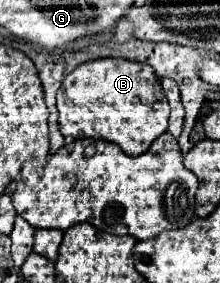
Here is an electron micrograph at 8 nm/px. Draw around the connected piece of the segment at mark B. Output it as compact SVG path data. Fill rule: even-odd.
M94 59L78 65L60 85L56 93L56 107L58 107L58 123L60 133L72 139L104 139L122 147L122 151L130 157L138 157L146 153L156 137L160 137L168 127L168 113L170 107L162 97L160 79L150 71L146 63L134 63L126 59Z

